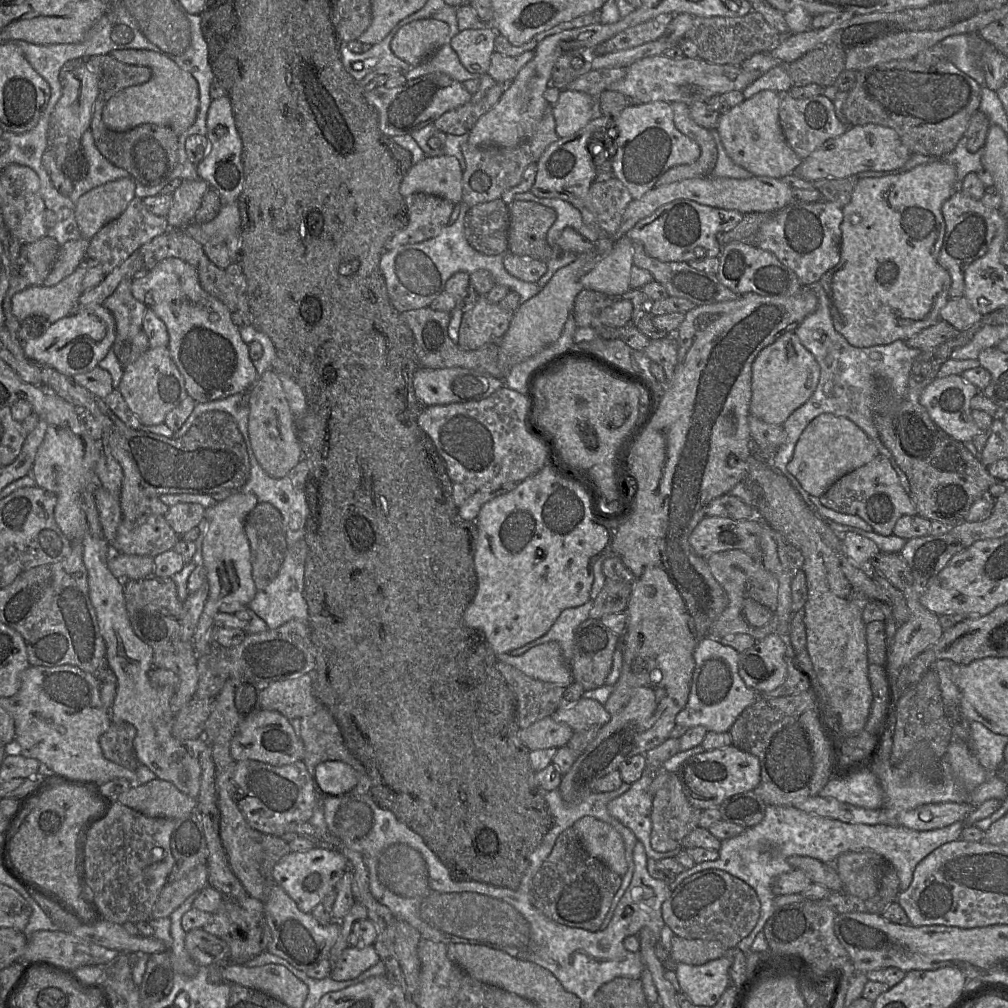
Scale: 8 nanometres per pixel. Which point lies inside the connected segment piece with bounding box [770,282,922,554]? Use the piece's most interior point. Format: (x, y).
(857, 383)

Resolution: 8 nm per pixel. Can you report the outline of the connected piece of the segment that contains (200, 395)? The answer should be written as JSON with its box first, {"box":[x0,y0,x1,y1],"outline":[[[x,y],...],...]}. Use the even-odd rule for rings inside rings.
{"box":[131,257,257,403],"outline":[[[176,257],[165,258],[151,270],[143,271],[132,279],[131,293],[166,325],[170,357],[184,378],[188,396],[196,403],[207,403],[233,394],[246,393],[257,381],[257,371],[250,359],[248,344],[240,336],[239,327],[232,322],[228,308],[203,290],[193,266]]]}

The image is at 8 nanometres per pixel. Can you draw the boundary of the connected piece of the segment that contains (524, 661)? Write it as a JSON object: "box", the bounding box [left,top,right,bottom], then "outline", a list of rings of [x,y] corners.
{"box":[496,641,574,688],"outline":[[[555,641],[535,646],[520,656],[505,653],[496,655],[496,658],[539,681],[557,684],[564,688],[574,681],[562,649]]]}

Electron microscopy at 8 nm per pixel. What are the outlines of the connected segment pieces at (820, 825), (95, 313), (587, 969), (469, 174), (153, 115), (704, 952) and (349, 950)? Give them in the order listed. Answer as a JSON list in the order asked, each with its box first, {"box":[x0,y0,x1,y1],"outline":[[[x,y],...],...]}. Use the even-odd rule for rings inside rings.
[{"box":[669,805,964,954],"outline":[[[768,805],[765,817],[759,824],[746,828],[742,834],[721,842],[717,860],[696,863],[690,869],[685,869],[682,873],[676,875],[675,880],[669,884],[669,888],[672,892],[686,878],[707,869],[725,871],[751,886],[760,901],[760,916],[750,934],[736,946],[747,954],[756,935],[763,930],[767,920],[776,911],[772,881],[776,876],[793,869],[787,862],[789,857],[795,855],[806,856],[824,863],[834,864],[841,854],[872,851],[879,854],[886,863],[894,867],[900,880],[901,892],[910,886],[917,864],[939,846],[960,839],[964,826],[963,821],[957,821],[943,828],[917,831],[903,826],[884,824],[849,824],[811,814],[794,806]],[[771,844],[778,846],[778,848],[771,850]]]},{"box":[23,304,116,376],"outline":[[[101,304],[78,306],[74,313],[36,330],[39,329],[42,329],[40,335],[23,343],[25,356],[40,366],[50,366],[68,376],[94,369],[116,340],[115,319]]]},{"box":[322,782,643,1004],"outline":[[[623,782],[615,791],[603,793],[592,792],[582,802],[576,805],[567,805],[563,801],[558,789],[546,792],[545,800],[553,817],[554,824],[541,845],[531,855],[521,883],[516,890],[495,887],[474,881],[454,881],[446,866],[426,845],[424,840],[407,825],[399,821],[391,811],[378,806],[370,794],[359,795],[350,792],[338,796],[323,795],[322,808],[329,834],[336,836],[342,844],[357,851],[364,858],[368,868],[369,890],[373,897],[379,903],[388,907],[398,921],[407,922],[418,930],[422,939],[445,944],[466,943],[484,945],[502,950],[517,959],[536,963],[549,970],[559,980],[566,991],[579,997],[582,1004],[587,1004],[593,999],[595,993],[602,985],[617,977],[640,979],[643,970],[640,950],[638,952],[631,952],[626,948],[624,950],[622,943],[619,945],[610,945],[607,941],[608,934],[604,935],[603,930],[590,932],[580,928],[565,926],[547,918],[531,903],[530,889],[535,874],[551,853],[558,836],[567,828],[572,827],[582,817],[592,816],[613,826],[621,835],[624,842],[627,872],[622,876],[621,886],[615,894],[609,909],[616,910],[633,877],[633,849],[638,839],[630,829],[609,814],[607,804],[609,801],[626,793],[630,789],[630,786],[631,784]]]},{"box":[461,106,559,207],"outline":[[[552,106],[543,116],[536,127],[534,134],[515,147],[497,147],[497,146],[481,146],[477,147],[463,143],[461,146],[462,153],[465,159],[466,167],[463,171],[462,178],[462,202],[468,207],[473,207],[480,203],[490,202],[495,199],[500,199],[502,194],[510,188],[518,185],[521,182],[523,172],[532,163],[537,163],[546,148],[553,142],[559,139],[555,130],[555,119],[552,113]]]},{"box":[103,49,199,134],"outline":[[[117,49],[112,55],[116,60],[129,65],[147,66],[152,70],[152,76],[144,84],[130,86],[116,93],[103,110],[105,125],[117,132],[124,132],[142,124],[156,124],[170,127],[176,134],[184,133],[196,120],[199,108],[199,88],[196,79],[182,70],[172,59],[153,50],[147,49]]]},{"box":[669,934,727,965],"outline":[[[674,934],[669,956],[678,963],[702,965],[724,956],[727,949],[719,941],[685,939]]]},{"box":[329,946,380,981],"outline":[[[374,946],[364,948],[347,947],[340,955],[329,977],[342,981],[358,977],[380,961]]]}]

